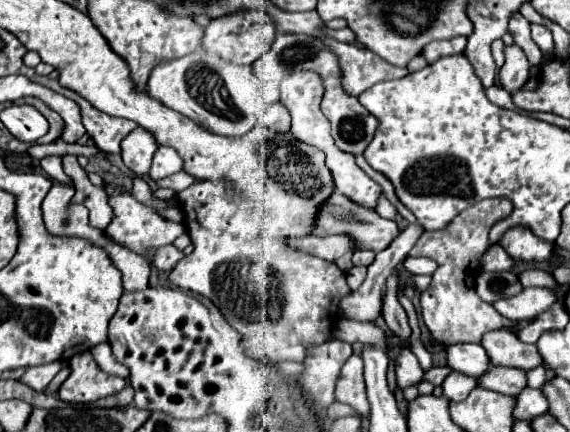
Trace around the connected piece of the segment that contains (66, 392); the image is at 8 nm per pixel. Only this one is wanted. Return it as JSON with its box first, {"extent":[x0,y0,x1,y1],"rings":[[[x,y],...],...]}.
{"extent":[58,351,126,403],"rings":[[[90,351],[78,353],[70,359],[70,377],[62,383],[58,395],[66,403],[92,403],[124,389],[126,381],[104,373]]]}

